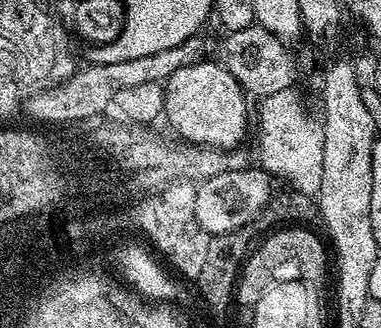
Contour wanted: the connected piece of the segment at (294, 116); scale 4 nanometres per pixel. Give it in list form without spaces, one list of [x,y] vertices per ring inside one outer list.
[[[289,89],[261,100],[258,125],[258,157],[261,161],[258,163],[272,177],[289,179],[295,192],[315,198],[323,179],[323,129],[321,124],[312,125],[294,92]]]

